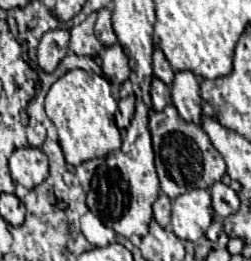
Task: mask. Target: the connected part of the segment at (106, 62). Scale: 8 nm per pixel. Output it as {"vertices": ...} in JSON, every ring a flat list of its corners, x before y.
{"vertices":[[119,44,115,46,107,46,101,54,101,68,107,80,111,80,113,84,121,84,129,78,129,64,127,64,127,56,123,56,123,48,119,48]]}

